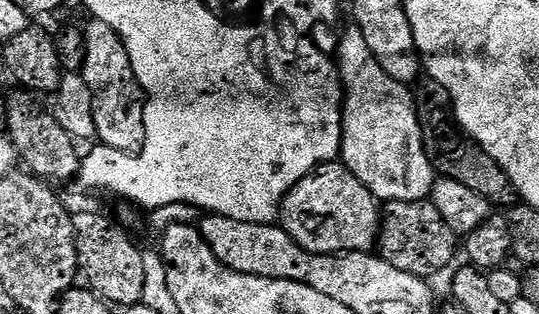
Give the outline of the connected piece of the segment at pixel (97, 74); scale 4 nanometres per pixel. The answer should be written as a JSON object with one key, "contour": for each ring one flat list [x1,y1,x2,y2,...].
{"contour":[[91,20,88,23,83,30,87,47,81,73,93,102,95,138,103,141,100,143,106,149,120,150,126,154,136,153,145,144,145,95,139,89,139,81,133,72,133,64,121,36,117,36,117,32,113,32,113,28,109,28,109,24,104,22]]}

